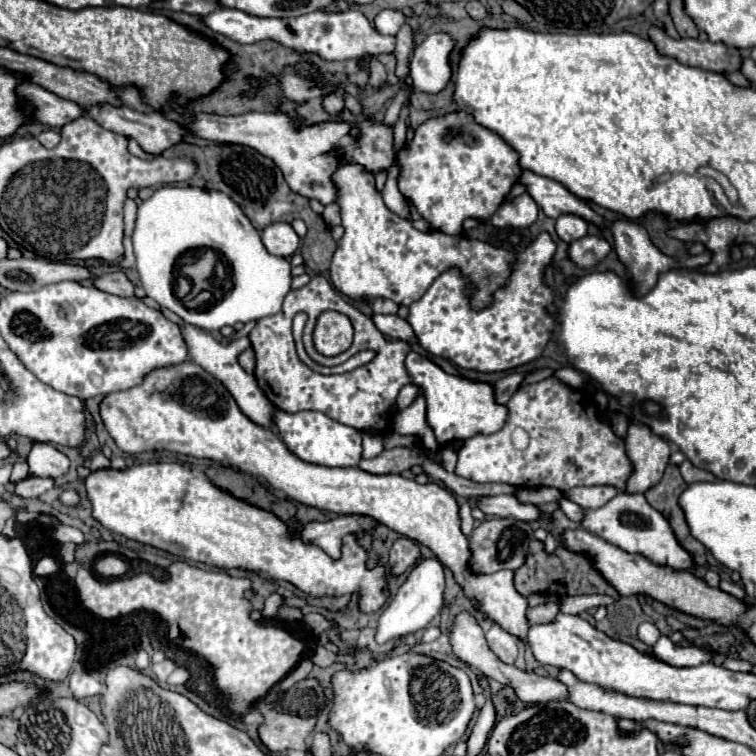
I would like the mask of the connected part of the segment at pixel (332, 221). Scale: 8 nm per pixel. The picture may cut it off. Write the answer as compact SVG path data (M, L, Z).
M332 203L325 206L322 213L323 220L329 226L336 226L341 224L340 208L337 203Z

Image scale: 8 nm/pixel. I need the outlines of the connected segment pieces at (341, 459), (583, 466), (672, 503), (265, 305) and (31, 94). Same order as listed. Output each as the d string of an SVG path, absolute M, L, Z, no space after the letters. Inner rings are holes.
M277 409L275 425L281 435L285 437L285 445L291 453L307 463L317 463L325 467L357 467L361 461L361 433L353 427L347 427L339 421L333 421L325 413L319 411L301 411L301 413L285 413Z
M557 377L521 387L511 401L509 419L501 431L475 435L459 449L455 475L475 483L509 483L515 487L557 487L569 491L579 485L611 485L627 491L633 463L627 457L625 441L597 417L591 395L569 387ZM521 427L529 433L529 445L519 451L511 443L511 433Z
M667 465L661 481L655 487L651 487L649 491L645 491L645 497L647 497L651 507L661 511L669 519L679 543L693 555L695 567L699 569L707 563L707 549L705 549L703 543L699 543L691 535L689 525L685 521L685 513L679 507L679 497L685 489L687 489L687 483L683 481L683 477L679 473L679 467L677 465Z
M161 187L153 193L151 199L143 201L137 211L137 223L133 233L133 249L137 257L137 271L143 283L143 289L149 297L153 297L161 307L177 313L185 323L201 327L205 331L217 331L225 325L235 325L237 321L257 321L261 317L269 317L281 311L285 295L291 291L291 263L285 257L271 255L263 241L259 231L253 227L249 217L241 211L237 203L233 203L225 193L221 191L205 191L199 187ZM191 249L213 249L217 255L217 279L211 283L211 287L201 295L201 305L195 309L189 309L183 305L183 301L173 291L173 269L177 259L191 251Z
M23 83L17 91L19 91L19 95L23 95L25 99L29 99L35 105L33 117L45 125L55 127L55 129L61 129L63 125L87 115L85 107L81 107L73 101L61 99L35 83Z

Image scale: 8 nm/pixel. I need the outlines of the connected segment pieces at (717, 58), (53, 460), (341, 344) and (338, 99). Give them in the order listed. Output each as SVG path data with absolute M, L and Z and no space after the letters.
M651 27L649 39L655 47L669 57L675 57L679 63L689 67L699 67L715 73L733 73L741 71L741 53L729 49L725 43L697 41L697 39L671 39L663 29Z
M35 443L31 447L31 453L27 455L27 463L31 477L51 477L51 479L63 477L71 465L69 457L49 443Z
M321 315L317 319L313 341L319 353L339 355L351 345L351 321L347 315Z
M337 89L333 95L327 95L325 101L323 101L323 107L331 113L331 115L337 115L341 109L343 109L343 89Z

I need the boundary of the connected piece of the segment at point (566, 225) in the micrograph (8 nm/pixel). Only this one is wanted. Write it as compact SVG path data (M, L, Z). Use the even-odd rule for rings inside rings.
M561 215L555 223L555 231L561 241L571 243L571 241L587 235L587 221L583 221L577 215Z

